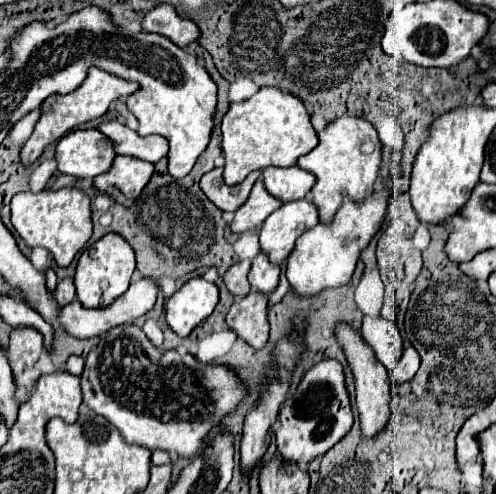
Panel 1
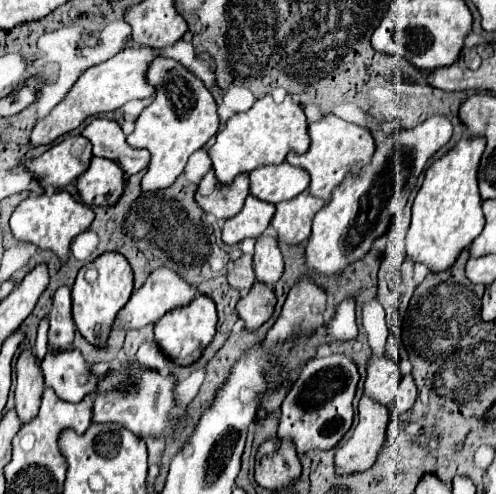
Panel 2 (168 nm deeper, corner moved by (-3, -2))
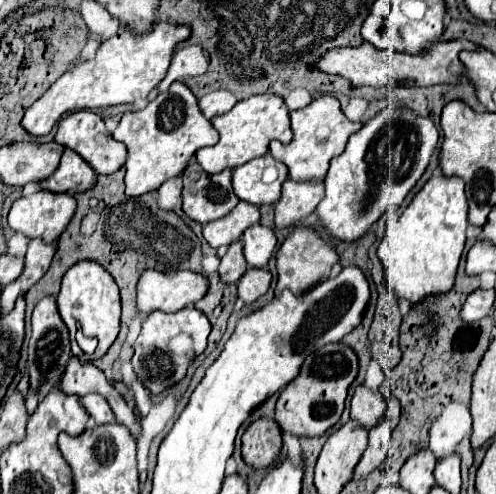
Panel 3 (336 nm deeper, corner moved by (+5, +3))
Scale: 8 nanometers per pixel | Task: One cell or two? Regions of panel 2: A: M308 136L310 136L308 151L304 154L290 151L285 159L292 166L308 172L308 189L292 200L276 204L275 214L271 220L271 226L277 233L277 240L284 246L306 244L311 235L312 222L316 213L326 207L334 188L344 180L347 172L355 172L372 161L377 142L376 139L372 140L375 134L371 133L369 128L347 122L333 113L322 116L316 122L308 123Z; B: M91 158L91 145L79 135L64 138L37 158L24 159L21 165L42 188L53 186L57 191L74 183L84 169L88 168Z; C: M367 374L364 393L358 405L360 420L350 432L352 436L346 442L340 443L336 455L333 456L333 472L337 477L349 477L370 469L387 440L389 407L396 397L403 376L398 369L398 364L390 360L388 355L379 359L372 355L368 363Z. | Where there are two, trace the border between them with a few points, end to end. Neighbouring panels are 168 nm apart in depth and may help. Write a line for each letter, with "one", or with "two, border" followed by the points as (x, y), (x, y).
A: two, border (306, 191), (321, 198), (326, 203)
B: one
C: two, border (363, 396), (376, 402), (388, 407)

